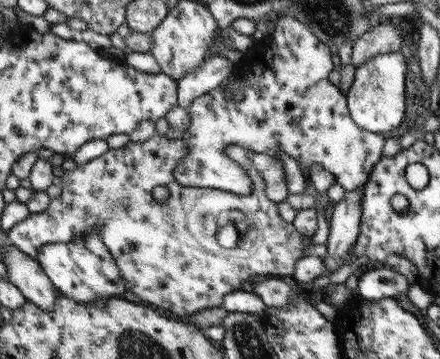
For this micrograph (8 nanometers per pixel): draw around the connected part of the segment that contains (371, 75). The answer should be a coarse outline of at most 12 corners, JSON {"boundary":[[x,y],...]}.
{"boundary":[[399,50],[354,67],[349,113],[368,132],[406,116]]}

